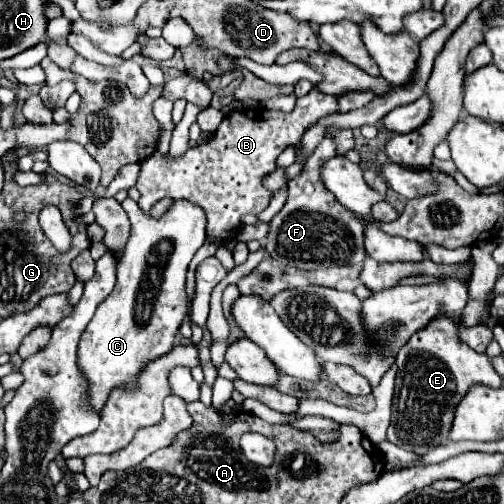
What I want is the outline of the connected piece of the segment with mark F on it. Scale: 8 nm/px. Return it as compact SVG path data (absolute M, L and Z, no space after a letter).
M324 137L324 141L314 149L314 153L308 157L304 169L300 175L296 175L294 179L290 179L288 183L288 199L284 203L284 207L280 209L280 213L270 221L270 233L266 237L266 249L270 253L272 259L276 259L280 265L286 267L302 267L306 263L336 263L336 265L358 265L364 261L364 225L366 221L362 221L360 215L350 213L348 209L344 209L338 199L334 197L334 193L330 193L324 183L322 183L322 165L324 161L334 157L334 145L330 145L330 137Z

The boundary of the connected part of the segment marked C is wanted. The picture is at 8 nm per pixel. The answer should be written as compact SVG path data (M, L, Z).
M133 199L122 201L124 211L130 219L130 239L124 247L122 261L118 263L116 273L116 287L114 291L98 305L92 321L88 323L86 331L80 337L78 345L78 369L88 381L88 399L90 407L100 415L102 407L106 405L110 393L114 389L132 387L138 373L154 359L166 355L174 347L176 333L186 317L188 303L186 303L186 271L194 257L194 253L202 247L206 239L206 215L204 211L182 199L174 201L168 211L159 220L142 213L138 203Z

